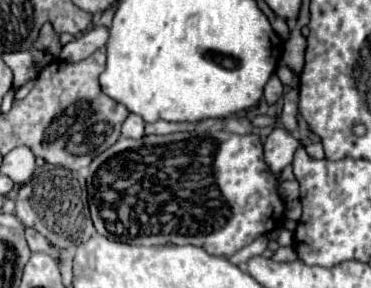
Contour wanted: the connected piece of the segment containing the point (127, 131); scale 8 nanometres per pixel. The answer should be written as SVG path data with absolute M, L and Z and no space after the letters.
M129 114L127 120L123 122L121 134L123 134L125 138L141 138L141 136L143 136L143 128L145 128L143 118L137 116L137 114Z

